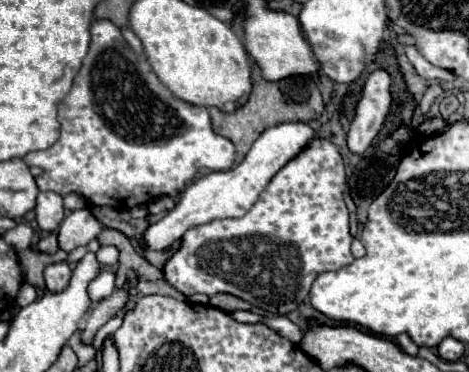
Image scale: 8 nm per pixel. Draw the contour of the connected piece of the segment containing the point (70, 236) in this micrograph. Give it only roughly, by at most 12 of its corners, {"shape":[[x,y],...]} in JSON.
{"shape":[[91,209],[71,211],[57,233],[59,249],[73,251],[101,233]]}

